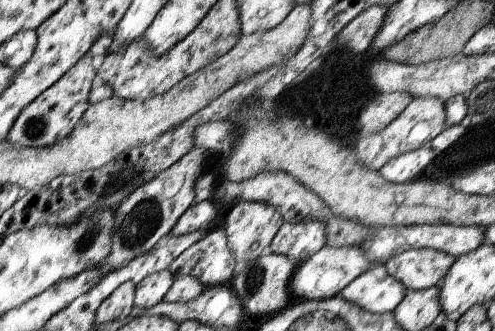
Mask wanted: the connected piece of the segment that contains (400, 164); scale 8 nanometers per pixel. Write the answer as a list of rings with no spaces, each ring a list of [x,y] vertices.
[[[424,146],[388,160],[379,173],[390,183],[404,184],[420,177],[424,168],[432,162],[434,151],[430,146]]]

